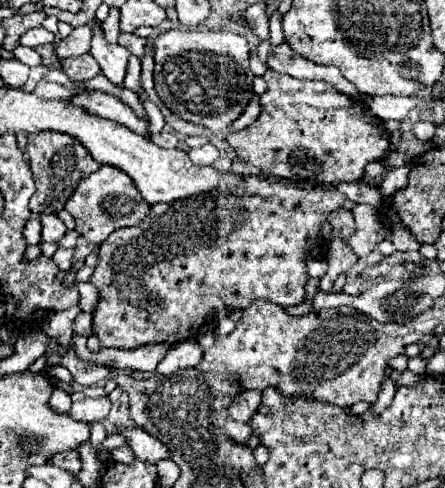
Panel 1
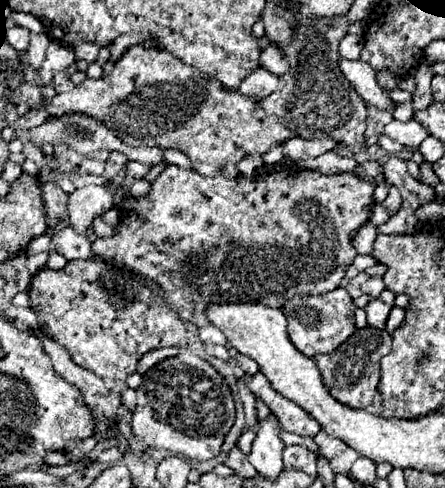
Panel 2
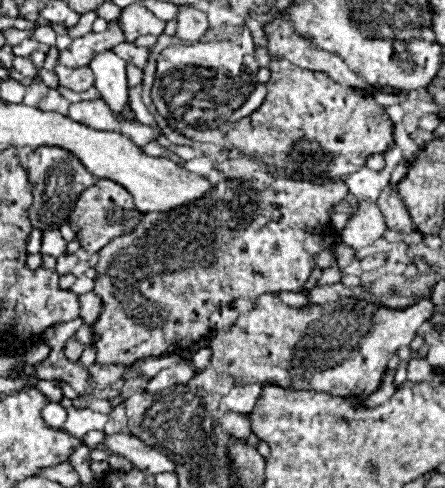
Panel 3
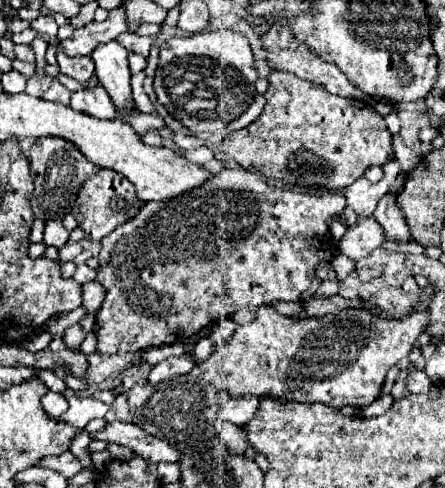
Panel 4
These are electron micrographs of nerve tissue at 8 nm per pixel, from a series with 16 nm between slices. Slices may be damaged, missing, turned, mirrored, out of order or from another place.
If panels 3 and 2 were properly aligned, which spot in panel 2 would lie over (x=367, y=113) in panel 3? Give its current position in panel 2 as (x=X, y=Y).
(x=48, y=310)

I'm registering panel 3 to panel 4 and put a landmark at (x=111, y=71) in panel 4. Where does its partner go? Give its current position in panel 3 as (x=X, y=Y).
(x=109, y=82)

